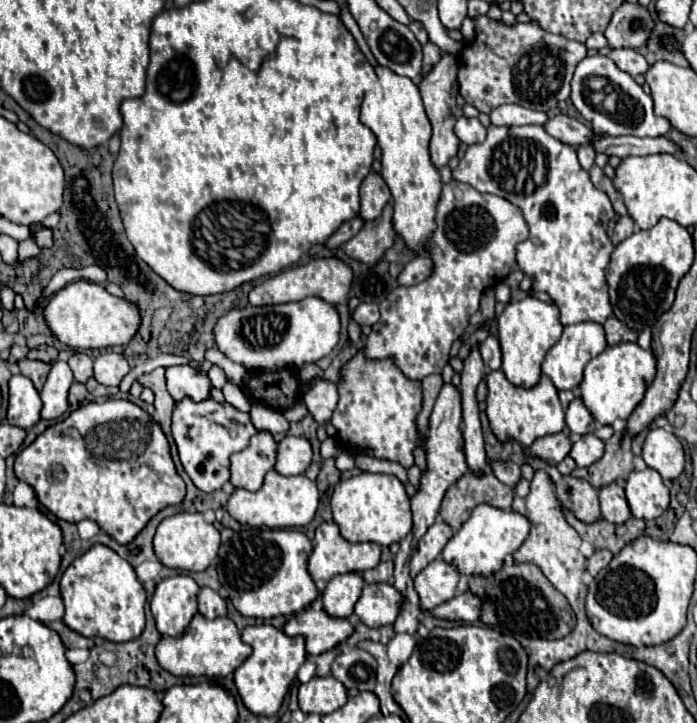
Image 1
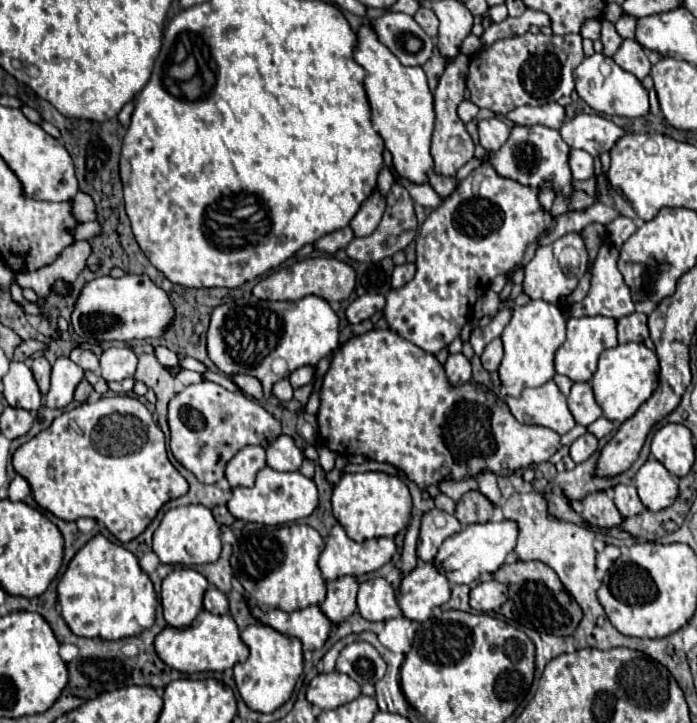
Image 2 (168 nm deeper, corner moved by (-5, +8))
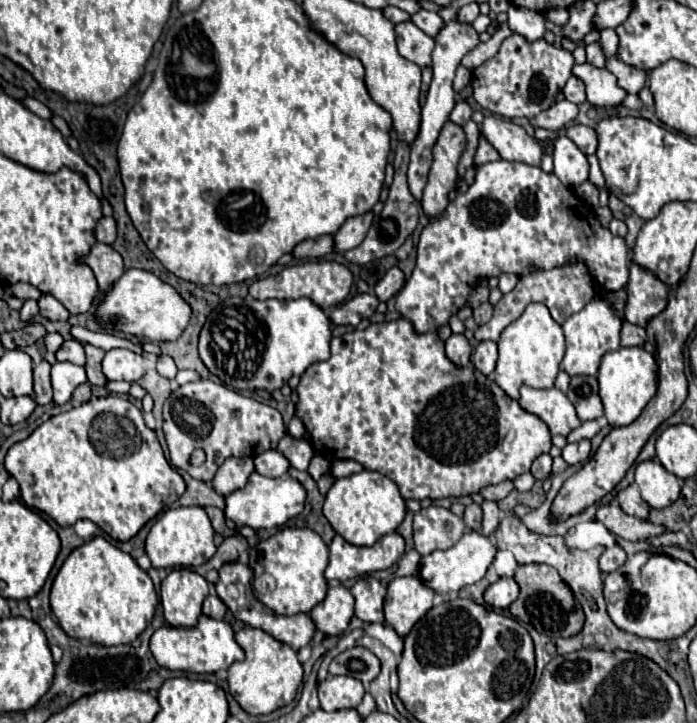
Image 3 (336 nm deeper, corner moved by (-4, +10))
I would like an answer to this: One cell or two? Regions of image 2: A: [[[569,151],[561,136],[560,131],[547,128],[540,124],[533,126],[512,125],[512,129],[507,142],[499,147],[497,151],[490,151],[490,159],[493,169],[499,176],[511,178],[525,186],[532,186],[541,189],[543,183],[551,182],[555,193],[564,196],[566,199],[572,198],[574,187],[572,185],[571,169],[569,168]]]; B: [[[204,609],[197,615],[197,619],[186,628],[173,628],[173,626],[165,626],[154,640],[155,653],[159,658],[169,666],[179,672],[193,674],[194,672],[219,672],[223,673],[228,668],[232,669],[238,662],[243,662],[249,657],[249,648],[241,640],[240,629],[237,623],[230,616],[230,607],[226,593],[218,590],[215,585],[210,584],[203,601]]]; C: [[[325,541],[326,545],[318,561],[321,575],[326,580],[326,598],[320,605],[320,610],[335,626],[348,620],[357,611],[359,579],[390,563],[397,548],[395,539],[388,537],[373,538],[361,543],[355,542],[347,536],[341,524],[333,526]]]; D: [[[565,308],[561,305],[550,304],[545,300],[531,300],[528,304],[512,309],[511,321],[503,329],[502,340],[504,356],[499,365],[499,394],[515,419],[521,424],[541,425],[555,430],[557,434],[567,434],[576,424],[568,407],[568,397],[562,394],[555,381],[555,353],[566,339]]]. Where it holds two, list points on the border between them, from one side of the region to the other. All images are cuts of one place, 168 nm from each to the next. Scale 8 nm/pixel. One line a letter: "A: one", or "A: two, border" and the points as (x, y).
A: one
B: two, border (203, 609), (215, 614), (228, 614)
C: two, border (359, 578), (353, 575), (342, 575), (333, 580), (326, 581)
D: two, border (551, 380), (541, 385), (527, 386), (518, 396), (506, 395), (503, 398)

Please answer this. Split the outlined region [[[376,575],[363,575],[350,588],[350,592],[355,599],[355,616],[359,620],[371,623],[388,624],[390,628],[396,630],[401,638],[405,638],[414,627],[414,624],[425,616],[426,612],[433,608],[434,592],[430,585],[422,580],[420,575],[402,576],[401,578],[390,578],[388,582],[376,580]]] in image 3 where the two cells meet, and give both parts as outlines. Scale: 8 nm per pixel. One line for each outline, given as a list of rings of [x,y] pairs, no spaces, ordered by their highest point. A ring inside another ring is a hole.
[[[420,575],[390,578],[384,599],[385,624],[405,638],[414,624],[433,608],[434,592]]]
[[[363,575],[350,588],[355,599],[355,616],[359,620],[371,623],[385,622],[384,599],[387,594],[387,585],[376,580],[376,575]]]

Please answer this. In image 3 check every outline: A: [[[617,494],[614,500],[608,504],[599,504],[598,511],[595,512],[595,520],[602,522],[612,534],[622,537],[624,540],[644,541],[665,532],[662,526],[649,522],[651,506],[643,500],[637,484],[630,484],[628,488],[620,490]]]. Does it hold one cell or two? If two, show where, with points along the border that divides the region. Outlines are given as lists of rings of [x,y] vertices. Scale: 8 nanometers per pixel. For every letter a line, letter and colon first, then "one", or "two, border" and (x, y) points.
A: two, border (614, 499), (630, 515), (648, 519)

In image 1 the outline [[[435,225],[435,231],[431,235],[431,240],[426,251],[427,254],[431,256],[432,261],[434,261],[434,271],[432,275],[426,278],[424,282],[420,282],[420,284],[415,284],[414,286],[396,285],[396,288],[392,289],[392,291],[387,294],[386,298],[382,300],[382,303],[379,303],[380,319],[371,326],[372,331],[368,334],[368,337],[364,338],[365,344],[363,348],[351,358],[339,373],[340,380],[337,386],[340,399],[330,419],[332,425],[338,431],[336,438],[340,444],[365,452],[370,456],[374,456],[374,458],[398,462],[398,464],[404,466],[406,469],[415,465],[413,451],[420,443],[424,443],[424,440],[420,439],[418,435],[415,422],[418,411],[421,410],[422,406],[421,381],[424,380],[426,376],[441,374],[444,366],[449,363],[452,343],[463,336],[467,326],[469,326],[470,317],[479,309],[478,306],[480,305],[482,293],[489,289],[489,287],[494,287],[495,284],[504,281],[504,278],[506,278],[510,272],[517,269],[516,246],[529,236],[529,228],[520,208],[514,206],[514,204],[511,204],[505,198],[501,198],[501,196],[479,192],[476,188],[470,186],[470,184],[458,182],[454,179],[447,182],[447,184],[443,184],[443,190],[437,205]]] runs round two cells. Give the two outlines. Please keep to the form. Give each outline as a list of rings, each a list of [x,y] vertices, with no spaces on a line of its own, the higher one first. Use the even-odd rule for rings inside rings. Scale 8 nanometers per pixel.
[[[454,179],[447,182],[447,184],[443,184],[443,190],[437,205],[435,225],[435,231],[431,235],[431,240],[426,251],[427,254],[431,256],[432,261],[434,261],[434,271],[432,272],[432,275],[429,278],[426,278],[424,282],[420,282],[420,284],[415,284],[414,286],[396,285],[396,288],[392,289],[392,291],[387,294],[386,298],[382,300],[382,303],[379,303],[380,319],[371,326],[372,331],[368,334],[368,337],[364,338],[365,344],[360,350],[363,352],[366,359],[392,360],[406,378],[418,382],[424,380],[426,376],[441,374],[444,366],[449,363],[452,343],[463,336],[467,326],[469,326],[470,317],[479,309],[478,306],[480,305],[482,293],[489,289],[489,287],[494,287],[495,284],[504,281],[504,278],[506,278],[510,272],[517,269],[516,246],[519,242],[523,242],[529,236],[529,228],[520,208],[514,206],[514,204],[511,204],[505,198],[501,198],[501,196],[479,192],[476,188],[470,186],[470,184],[458,182]]]
[[[362,351],[343,367],[339,373],[340,380],[337,383],[340,399],[332,413],[331,423],[338,431],[337,439],[340,444],[365,452],[374,458],[398,462],[408,469],[415,465],[413,451],[420,443],[424,443],[418,435],[415,418],[422,406],[421,382],[406,378],[395,366],[392,360],[366,359]]]

